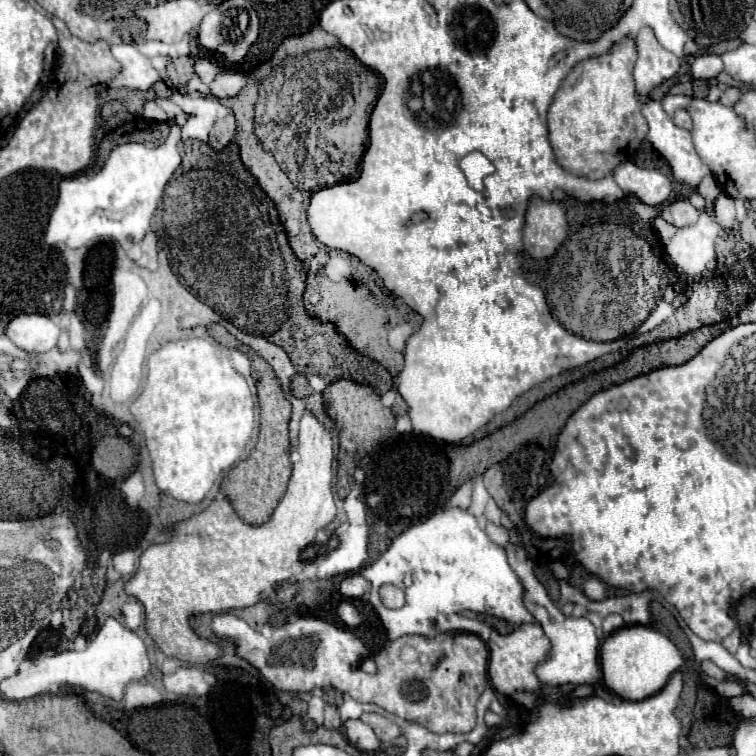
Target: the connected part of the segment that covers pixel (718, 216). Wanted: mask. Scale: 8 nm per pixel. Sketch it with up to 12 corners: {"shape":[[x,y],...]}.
{"shape":[[720,194],[714,202],[714,220],[722,230],[732,230],[735,200]]}

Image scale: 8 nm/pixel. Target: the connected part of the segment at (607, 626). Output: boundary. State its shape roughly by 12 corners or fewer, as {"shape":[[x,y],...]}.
{"shape":[[610,614],[602,624],[606,636],[624,626],[622,616]]}

